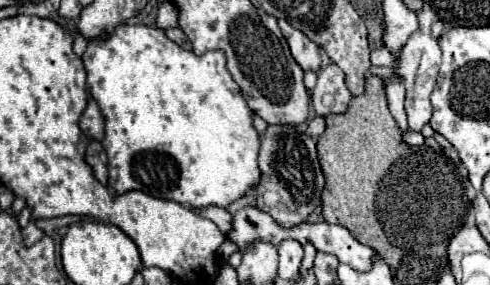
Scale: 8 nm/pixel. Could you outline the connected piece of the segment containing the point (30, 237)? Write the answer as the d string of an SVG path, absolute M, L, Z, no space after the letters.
M29 222L29 226L25 226L23 228L23 242L25 242L25 246L33 246L37 240L41 240L45 234L43 234L43 230L39 230L33 222Z

